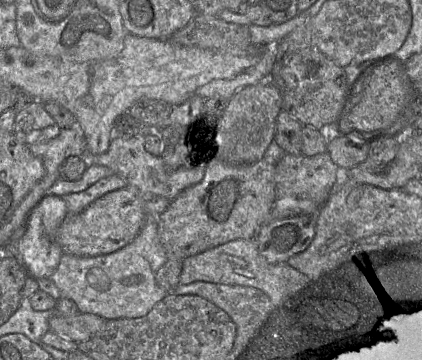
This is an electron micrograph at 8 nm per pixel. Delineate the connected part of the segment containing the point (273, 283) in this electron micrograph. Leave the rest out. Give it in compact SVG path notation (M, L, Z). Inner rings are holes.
M236 239L182 260L179 284L209 282L214 284L254 287L262 290L274 305L304 287L310 279L286 262L268 263L258 251L255 239Z

